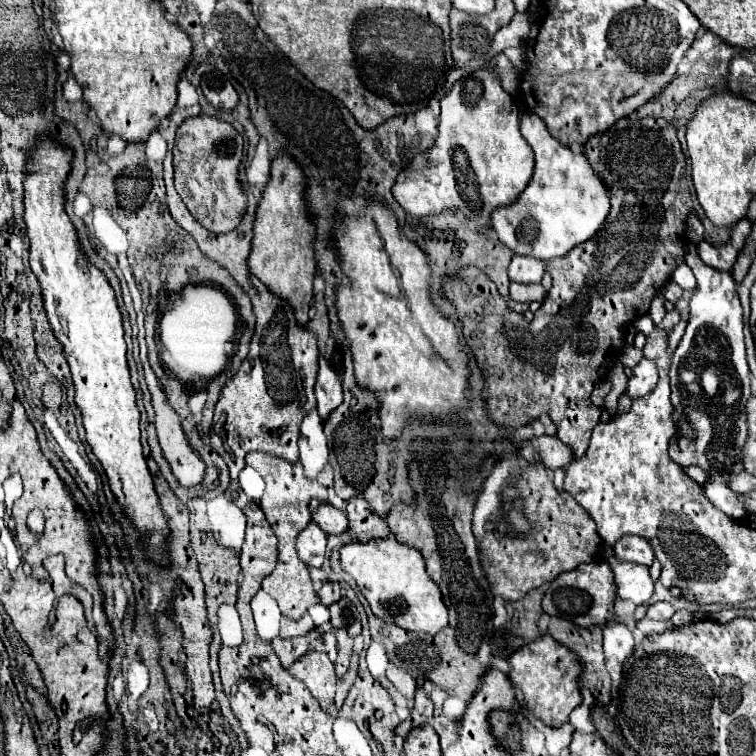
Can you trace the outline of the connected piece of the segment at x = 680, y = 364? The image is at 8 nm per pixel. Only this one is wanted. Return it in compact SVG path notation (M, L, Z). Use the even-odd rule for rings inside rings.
M688 244L686 246L686 254L684 254L684 264L686 266L690 266L690 270L694 272L694 276L696 276L696 294L692 296L692 300L690 300L690 320L688 320L688 326L686 326L686 332L684 332L684 336L682 336L682 340L680 340L680 344L678 344L678 348L674 350L674 354L672 354L672 368L670 368L670 386L672 386L672 406L674 406L674 410L682 410L682 414L686 414L686 418L690 418L690 422L694 422L694 442L690 442L690 438L682 438L682 432L678 430L672 438L670 438L670 460L672 462L676 462L678 466L682 466L682 468L686 468L686 466L698 466L698 468L702 468L710 478L708 478L708 482L704 484L704 494L708 496L708 500L718 508L718 510L722 510L726 516L730 516L730 518L734 518L734 520L744 520L744 518L750 518L752 514L746 510L746 494L740 494L740 492L734 492L734 490L730 490L730 486L728 486L728 482L726 482L726 471L730 466L732 466L729 470L735 473L744 471L743 466L743 447L746 444L746 438L748 438L748 422L746 422L746 402L748 402L748 398L750 398L750 372L748 372L748 362L746 362L746 350L744 350L744 334L742 334L742 306L740 306L740 300L738 300L738 292L736 292L736 284L734 284L734 280L732 280L732 276L730 276L730 272L724 272L724 270L718 270L718 268L712 268L712 266L706 266L702 260L700 260L700 256L698 256L698 252L696 252L696 246L694 244ZM714 348L720 348L719 350L719 358L725 360L726 364L728 364L728 368L722 368L718 362L710 362L712 358L716 358L714 356ZM726 446L732 446L732 450L736 451L738 447L738 459L730 458L730 454L728 454L728 450L726 450Z

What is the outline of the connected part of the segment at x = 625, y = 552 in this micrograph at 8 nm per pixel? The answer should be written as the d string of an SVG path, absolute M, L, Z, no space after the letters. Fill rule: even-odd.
M622 536L614 544L614 558L618 562L636 562L650 566L654 560L650 544L640 536Z

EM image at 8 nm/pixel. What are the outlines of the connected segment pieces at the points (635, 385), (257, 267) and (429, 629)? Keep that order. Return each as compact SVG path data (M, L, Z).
M642 358L638 366L634 366L634 374L628 380L628 396L630 398L642 398L646 396L650 390L654 390L654 386L658 384L658 366L654 360Z
M278 154L272 162L270 180L256 210L252 250L248 256L250 274L262 280L262 284L266 284L266 288L272 290L274 296L284 298L292 306L298 326L306 326L308 322L308 310L314 294L312 282L316 276L316 262L312 250L314 226L310 224L306 214L306 204L302 196L304 184L306 178L300 166L288 154Z
M376 538L366 544L348 542L340 548L340 564L348 572L364 598L368 600L372 612L384 620L394 622L410 632L436 634L448 626L448 610L442 602L438 586L430 580L424 570L424 558L416 548L404 546L392 538Z

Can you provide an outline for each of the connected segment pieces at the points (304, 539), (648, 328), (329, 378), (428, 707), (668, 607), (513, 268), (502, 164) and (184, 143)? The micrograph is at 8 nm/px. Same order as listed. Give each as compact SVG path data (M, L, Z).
M310 522L310 526L306 526L306 530L302 530L296 538L296 552L304 564L320 568L326 552L326 532Z
M649 314L636 318L633 322L633 326L637 332L644 333L646 337L648 337L656 327Z
M320 358L318 382L316 382L316 398L318 398L318 414L322 420L330 416L342 404L342 384L338 374L330 368L330 364Z
M420 688L420 690L416 692L414 708L412 708L412 714L410 714L410 718L408 718L408 720L412 720L412 724L414 724L414 726L426 724L426 722L430 722L430 720L432 720L432 710L434 710L434 706L432 706L430 698L428 698L428 696L424 694L424 690Z
M656 602L648 608L648 618L652 620L668 620L674 614L675 610L670 602Z
M514 256L510 266L508 266L508 276L510 282L518 282L518 284L540 284L542 276L546 272L546 264L536 258L528 258L528 256Z
M476 70L466 78L460 78L452 92L446 94L440 102L440 126L438 126L438 140L436 144L426 150L424 154L416 156L406 170L398 176L392 192L400 206L410 216L428 216L442 212L446 208L454 208L464 212L480 226L490 226L490 212L498 206L512 204L526 184L532 178L534 170L534 152L530 144L520 134L520 116L514 100L508 92L502 90L500 80L496 78L494 70Z
M210 116L186 118L176 130L174 186L190 214L210 232L232 232L246 210L246 194L240 188L238 166L242 160L242 134L228 122Z

